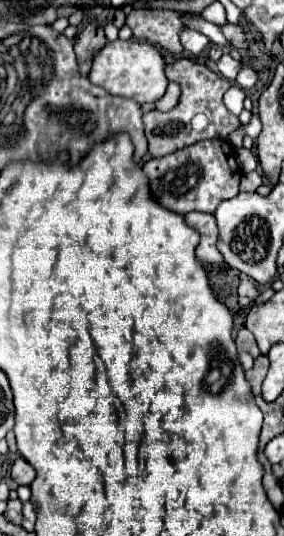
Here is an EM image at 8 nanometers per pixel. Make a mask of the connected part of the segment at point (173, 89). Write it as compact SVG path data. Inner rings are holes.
M169 82L169 86L167 86L167 92L155 102L155 108L157 110L161 110L161 112L167 112L167 110L171 110L175 104L177 104L177 100L179 100L179 84L175 84L175 82Z

